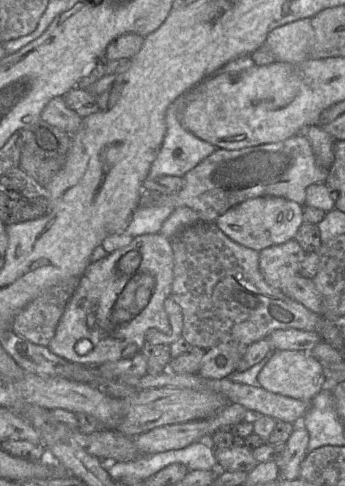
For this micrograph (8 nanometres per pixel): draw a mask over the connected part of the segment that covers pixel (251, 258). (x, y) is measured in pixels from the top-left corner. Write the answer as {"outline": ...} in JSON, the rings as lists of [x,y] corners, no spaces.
{"outline":[[[198,221],[189,225],[171,239],[171,246],[173,250],[174,269],[173,269],[173,282],[171,287],[170,297],[180,306],[183,314],[183,328],[181,337],[183,337],[192,347],[200,347],[207,350],[220,343],[239,341],[246,345],[253,344],[254,342],[266,338],[270,333],[278,329],[299,329],[304,331],[317,332],[319,334],[320,322],[324,319],[322,316],[310,311],[298,301],[285,295],[281,290],[271,287],[264,279],[259,268],[259,252],[251,248],[240,245],[228,236],[226,236],[216,225],[215,221]]]}

